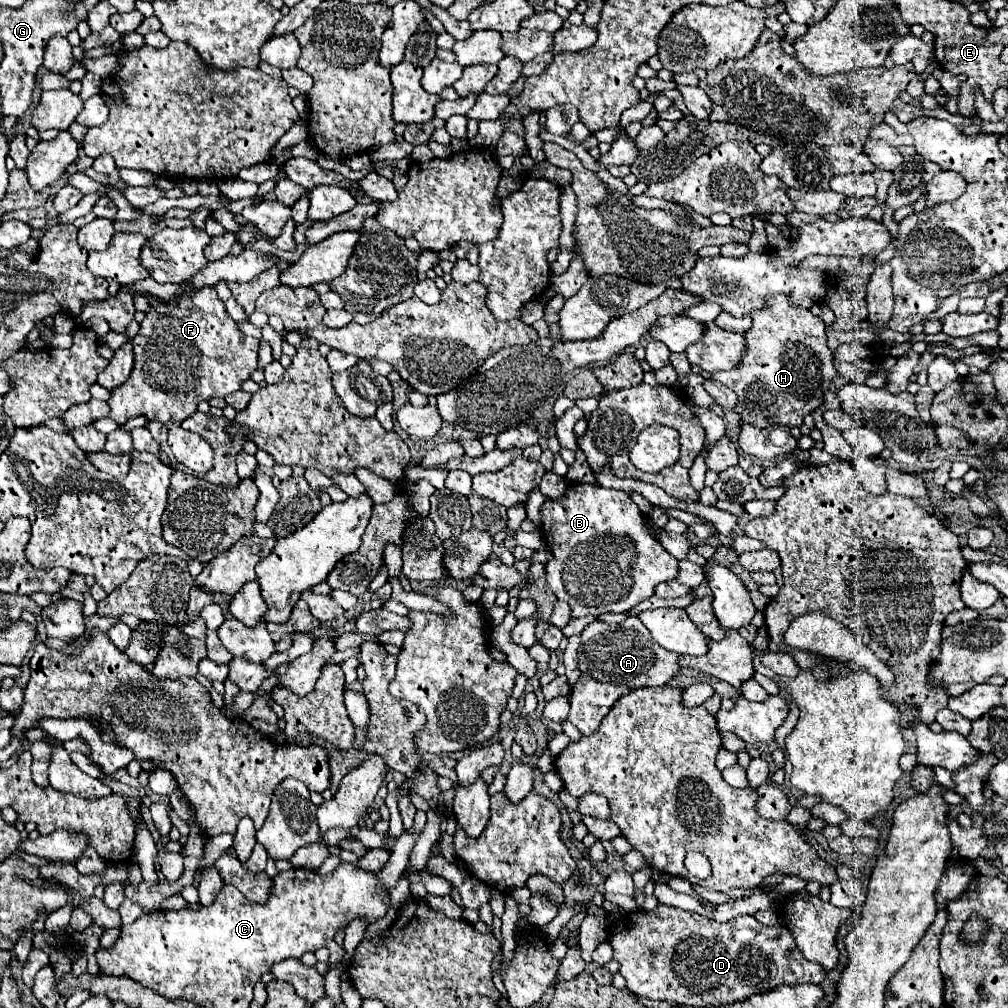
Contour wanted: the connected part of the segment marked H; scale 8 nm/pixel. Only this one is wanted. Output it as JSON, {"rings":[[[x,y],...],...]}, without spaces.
{"rings":[[[766,296],[764,306],[750,312],[752,328],[744,334],[748,342],[744,362],[730,372],[712,374],[712,380],[722,382],[738,394],[736,414],[742,416],[742,424],[754,424],[758,428],[768,428],[772,424],[786,424],[790,428],[802,426],[804,414],[810,414],[822,406],[824,392],[830,388],[830,382],[836,376],[832,352],[826,346],[824,322],[808,308],[796,308],[796,304],[790,302],[792,300],[788,300],[788,296]]]}

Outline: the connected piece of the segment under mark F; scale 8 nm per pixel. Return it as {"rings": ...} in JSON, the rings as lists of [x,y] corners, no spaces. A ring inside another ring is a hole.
{"rings":[[[202,288],[196,296],[180,296],[180,300],[174,298],[170,302],[150,298],[150,308],[132,346],[134,368],[124,384],[110,390],[108,418],[118,426],[138,416],[164,424],[176,460],[202,476],[212,468],[212,448],[206,440],[194,440],[194,434],[188,434],[180,424],[196,410],[198,402],[212,396],[224,398],[250,378],[256,370],[258,340],[238,330],[214,288]]]}

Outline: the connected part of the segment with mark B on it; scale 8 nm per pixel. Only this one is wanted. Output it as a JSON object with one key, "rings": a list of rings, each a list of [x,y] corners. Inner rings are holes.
{"rings":[[[570,484],[564,500],[546,500],[540,508],[542,532],[554,558],[546,564],[546,582],[558,596],[572,606],[574,616],[600,616],[606,612],[628,612],[654,594],[656,584],[678,574],[678,560],[670,556],[650,534],[644,514],[630,500],[628,492],[602,488],[598,484]]]}

